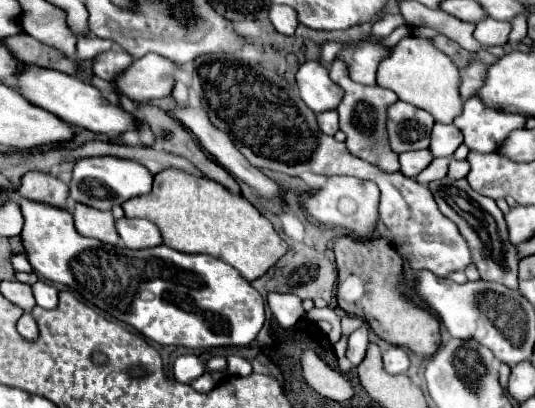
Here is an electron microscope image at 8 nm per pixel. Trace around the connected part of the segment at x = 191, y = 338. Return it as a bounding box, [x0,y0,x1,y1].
[19,198,265,348]

